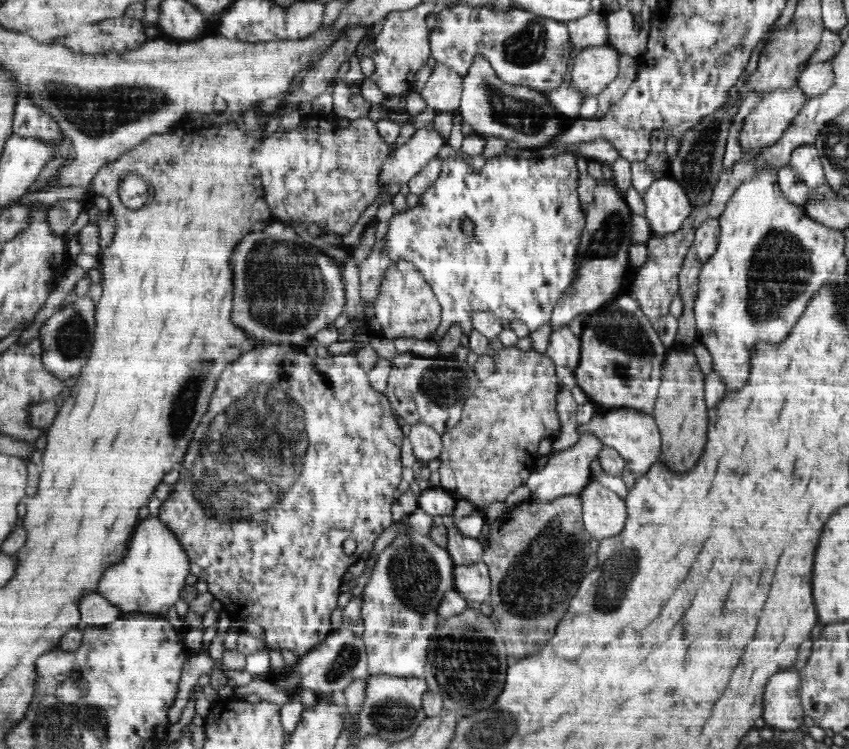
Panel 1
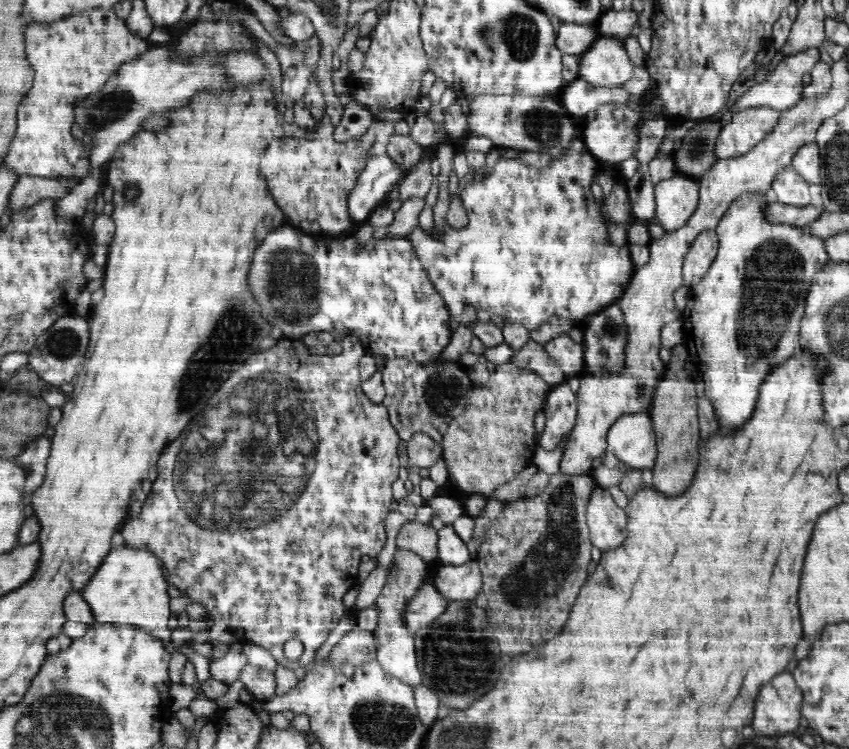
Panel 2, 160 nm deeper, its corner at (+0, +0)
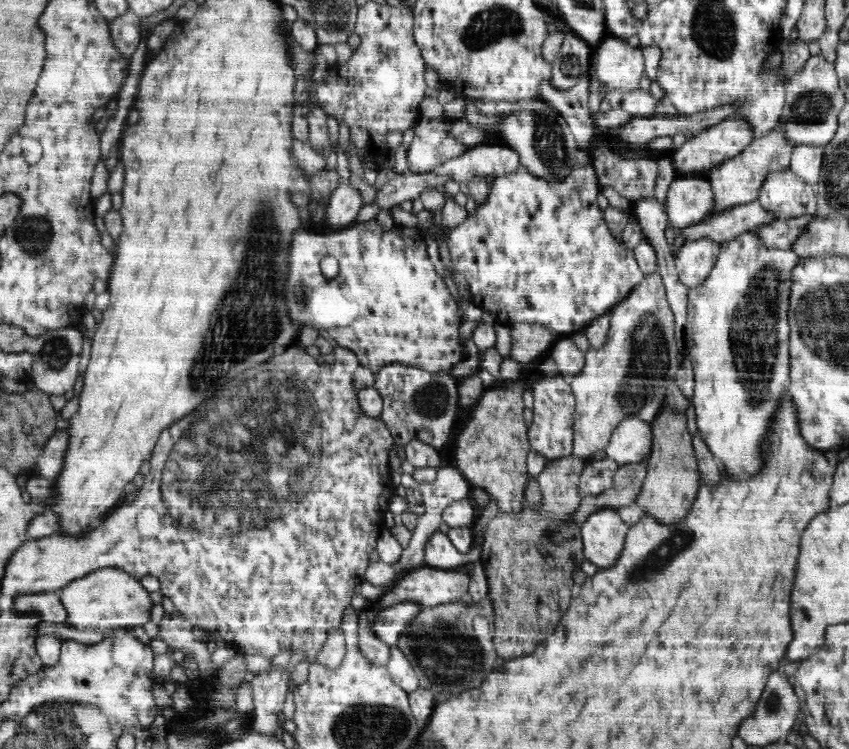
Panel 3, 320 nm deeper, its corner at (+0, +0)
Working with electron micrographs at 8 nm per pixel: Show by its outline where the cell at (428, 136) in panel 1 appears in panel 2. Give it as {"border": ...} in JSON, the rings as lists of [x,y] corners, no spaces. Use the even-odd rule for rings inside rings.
{"border":[[[387,153],[369,158],[348,197],[351,219],[366,220],[378,205],[387,202],[387,194],[398,186],[406,174],[408,168],[396,164]]]}

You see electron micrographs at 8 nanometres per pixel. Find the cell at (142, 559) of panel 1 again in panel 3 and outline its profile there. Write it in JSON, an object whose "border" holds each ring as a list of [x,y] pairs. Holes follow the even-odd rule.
{"border":[[[114,566],[98,568],[84,578],[69,582],[58,593],[67,612],[66,623],[80,632],[142,626],[150,622],[150,607],[154,605],[140,578]]]}

